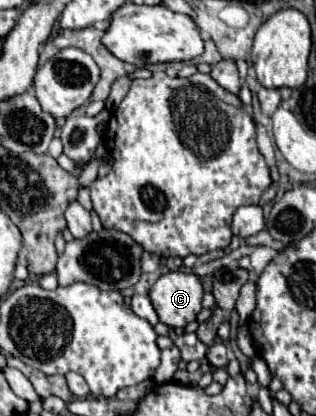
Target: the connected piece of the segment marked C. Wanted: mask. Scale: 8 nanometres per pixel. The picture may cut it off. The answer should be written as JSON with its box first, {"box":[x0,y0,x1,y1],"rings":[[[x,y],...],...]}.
{"box":[149,272,203,328],"rings":[[[167,272],[149,290],[159,320],[171,328],[183,328],[201,312],[203,286],[191,272]]]}

